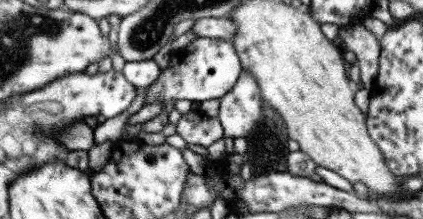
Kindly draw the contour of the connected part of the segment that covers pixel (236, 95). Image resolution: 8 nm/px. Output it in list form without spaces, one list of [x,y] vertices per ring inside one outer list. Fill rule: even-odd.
[[[241,70],[236,84],[224,96],[217,99],[217,120],[223,129],[223,137],[246,137],[262,115],[260,91],[250,72]]]

